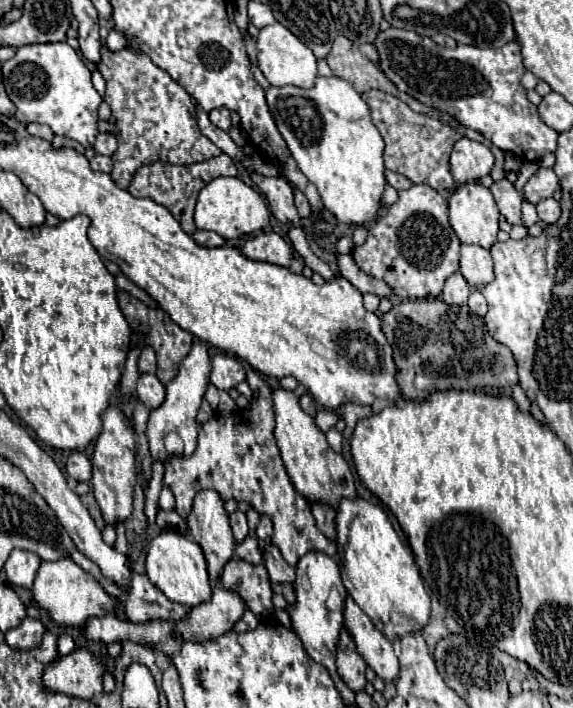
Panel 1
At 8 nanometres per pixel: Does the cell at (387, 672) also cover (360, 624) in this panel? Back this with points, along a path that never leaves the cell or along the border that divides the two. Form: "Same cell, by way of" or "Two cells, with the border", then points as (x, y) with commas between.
Same cell, by way of (382, 673), (369, 652)

